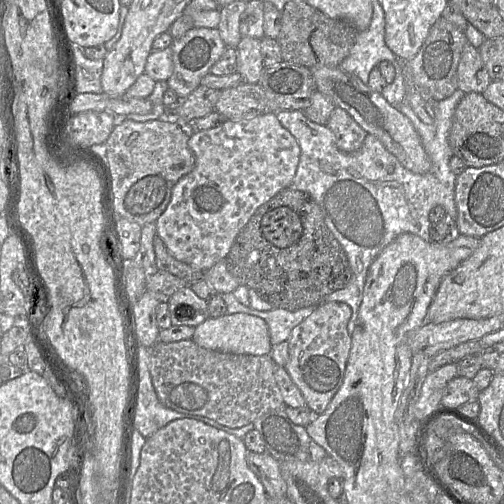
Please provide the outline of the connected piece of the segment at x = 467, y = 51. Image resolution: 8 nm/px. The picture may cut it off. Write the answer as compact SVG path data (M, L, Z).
M467 42L457 69L458 88L465 93L483 93L492 81L479 49Z

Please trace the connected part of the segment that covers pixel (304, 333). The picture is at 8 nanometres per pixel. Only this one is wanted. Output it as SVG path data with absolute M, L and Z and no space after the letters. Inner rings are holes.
M322 303L292 329L288 338L288 361L285 369L302 393L306 406L319 415L327 409L344 379L351 349L351 335L347 331L350 316L351 309L345 303Z

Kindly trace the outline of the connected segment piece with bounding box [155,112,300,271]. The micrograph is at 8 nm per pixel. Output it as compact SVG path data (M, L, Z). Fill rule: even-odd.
M274 112L258 115L253 118L223 120L222 123L214 128L201 131L190 131L188 146L195 157L195 166L190 173L181 177L173 186L170 202L167 205L165 211L155 222L156 233L162 239L167 250L174 258L190 265L193 268L206 271L227 256L237 235L248 223L257 209L269 201L272 197L274 197L278 192L289 187L299 162L300 147L294 136L280 124L276 113Z

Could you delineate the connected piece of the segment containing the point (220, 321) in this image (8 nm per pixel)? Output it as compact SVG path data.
M244 313L225 314L217 318L209 317L195 328L191 340L208 350L238 355L270 355L272 350L270 334L265 321Z

